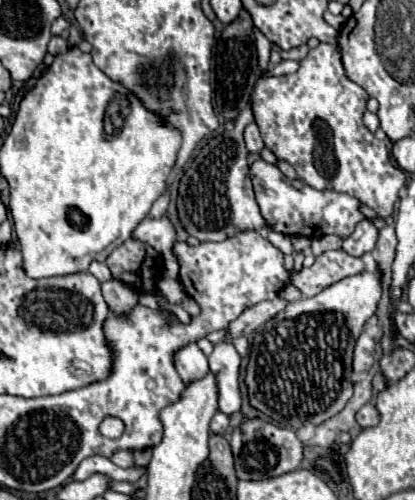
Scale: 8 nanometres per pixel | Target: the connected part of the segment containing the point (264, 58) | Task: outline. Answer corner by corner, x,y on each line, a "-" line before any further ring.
255,30
255,38
257,38
257,56
259,56
259,66
265,70
269,64
269,50
271,50
271,42
261,36
261,32

